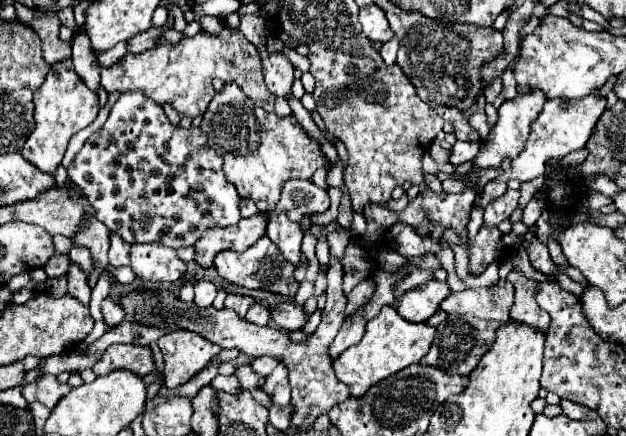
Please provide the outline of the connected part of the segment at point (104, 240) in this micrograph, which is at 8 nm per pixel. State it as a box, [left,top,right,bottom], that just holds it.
[73,218,109,288]

